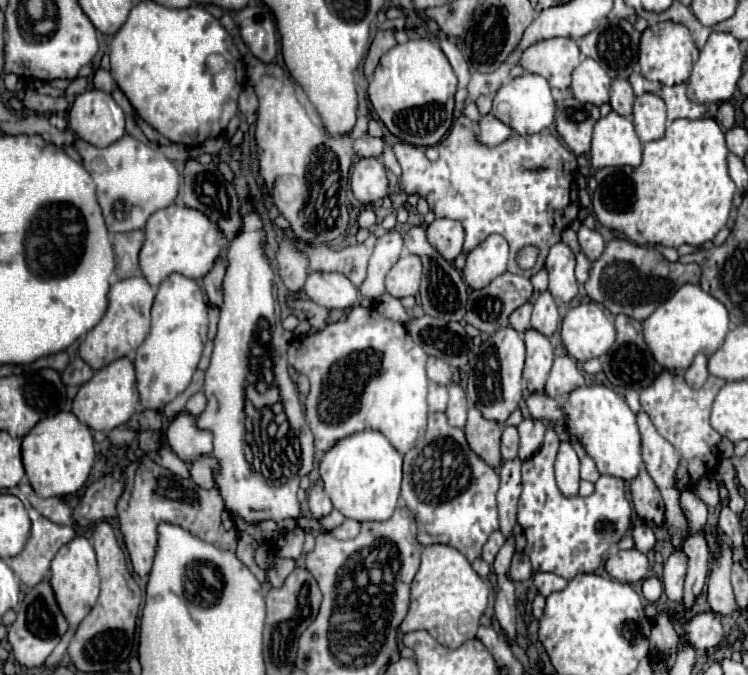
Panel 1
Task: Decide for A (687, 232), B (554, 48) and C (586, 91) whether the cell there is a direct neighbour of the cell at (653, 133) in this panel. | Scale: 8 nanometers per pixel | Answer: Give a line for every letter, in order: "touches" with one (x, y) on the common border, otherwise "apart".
A: touches (653, 140)
B: apart
C: apart

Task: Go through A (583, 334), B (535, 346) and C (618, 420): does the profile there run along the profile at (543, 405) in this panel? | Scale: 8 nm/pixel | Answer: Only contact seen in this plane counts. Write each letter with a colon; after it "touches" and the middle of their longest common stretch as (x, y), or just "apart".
A: apart
B: touches (534, 391)
C: touches (562, 413)

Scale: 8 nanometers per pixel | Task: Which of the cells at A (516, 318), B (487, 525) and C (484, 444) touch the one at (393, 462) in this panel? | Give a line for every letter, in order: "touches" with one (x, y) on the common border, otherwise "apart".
A: apart
B: touches (401, 478)
C: apart

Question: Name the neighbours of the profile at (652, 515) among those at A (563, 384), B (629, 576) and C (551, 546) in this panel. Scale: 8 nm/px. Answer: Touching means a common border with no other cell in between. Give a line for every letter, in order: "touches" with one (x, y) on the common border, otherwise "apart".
A: apart
B: apart
C: touches (632, 508)

